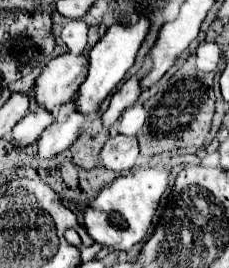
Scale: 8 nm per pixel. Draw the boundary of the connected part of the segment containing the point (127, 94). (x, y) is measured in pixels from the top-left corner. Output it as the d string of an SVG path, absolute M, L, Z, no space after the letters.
M135 75L135 77L131 77L127 83L123 83L123 85L113 93L113 97L111 97L111 101L109 101L109 107L107 107L107 111L103 113L103 117L101 117L103 125L105 125L105 127L111 127L111 125L119 119L119 115L139 99L139 95L141 95L139 75Z

